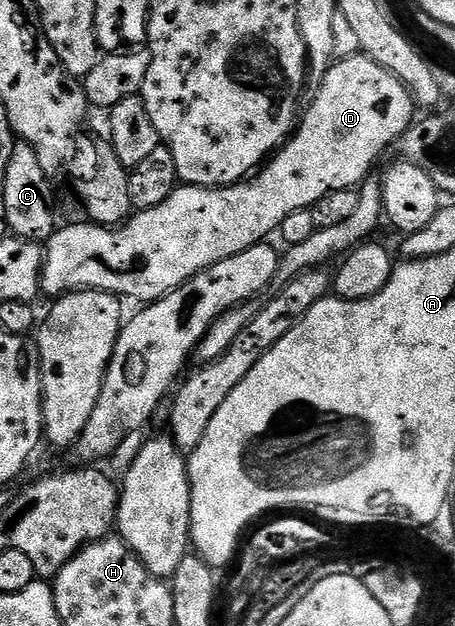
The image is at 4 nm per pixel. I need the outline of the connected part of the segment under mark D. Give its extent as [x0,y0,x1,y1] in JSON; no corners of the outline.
[40,55,414,303]

